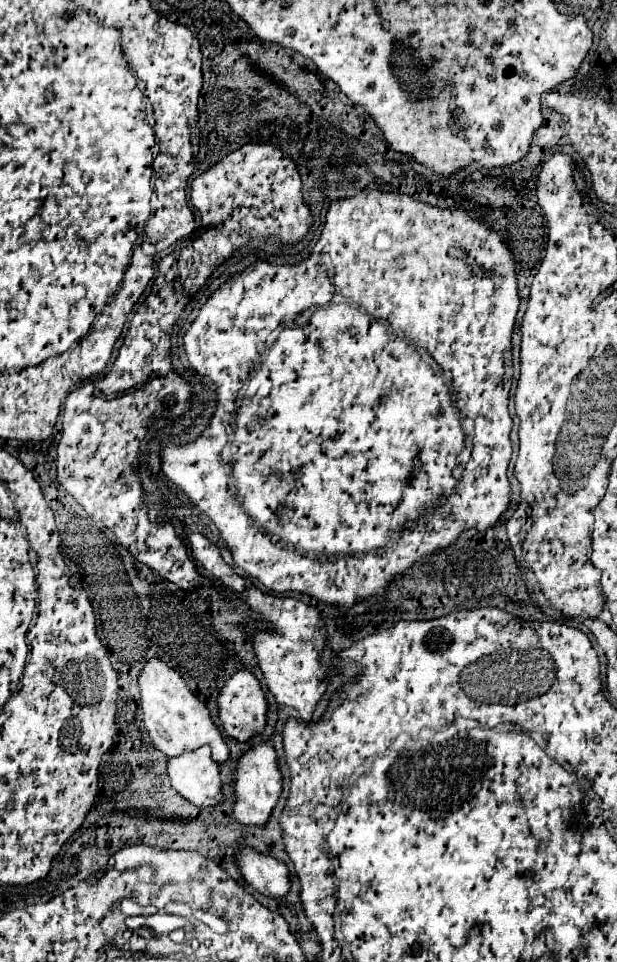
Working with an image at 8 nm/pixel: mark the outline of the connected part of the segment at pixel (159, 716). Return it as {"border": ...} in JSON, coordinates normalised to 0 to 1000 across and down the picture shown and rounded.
{"border":[[[258,685],[241,687],[229,698],[225,716],[232,729],[232,752],[258,781],[264,781],[271,787],[290,787],[297,781],[316,781],[329,774],[339,774],[345,781],[342,787],[352,795],[371,789],[371,777],[361,770],[358,760],[345,752],[339,737],[306,718],[284,695],[271,693]]]}

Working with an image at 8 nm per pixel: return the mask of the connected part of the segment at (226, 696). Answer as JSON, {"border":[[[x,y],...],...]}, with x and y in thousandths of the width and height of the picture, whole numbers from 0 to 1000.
{"border":[[[384,698],[358,716],[355,722],[355,745],[361,752],[361,758],[371,766],[378,766],[387,772],[397,772],[410,768],[413,764],[423,764],[433,754],[433,727],[426,720],[426,714],[420,706],[407,698]]]}

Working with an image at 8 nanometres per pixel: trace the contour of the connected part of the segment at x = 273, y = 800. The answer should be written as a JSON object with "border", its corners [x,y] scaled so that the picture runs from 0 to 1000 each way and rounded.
{"border":[[[423,772],[413,779],[400,781],[387,793],[384,793],[384,801],[381,801],[381,851],[394,858],[413,858],[413,860],[426,860],[436,849],[439,843],[446,841],[452,828],[459,822],[459,806],[452,801],[452,793],[449,793],[449,783],[442,779],[442,774],[436,772]]]}

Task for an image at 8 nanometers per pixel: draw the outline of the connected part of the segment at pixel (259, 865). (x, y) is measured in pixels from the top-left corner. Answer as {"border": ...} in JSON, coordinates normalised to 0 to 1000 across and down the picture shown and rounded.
{"border":[[[391,880],[384,887],[384,899],[397,916],[429,932],[455,935],[472,926],[465,899],[436,889],[423,889],[404,880]]]}

